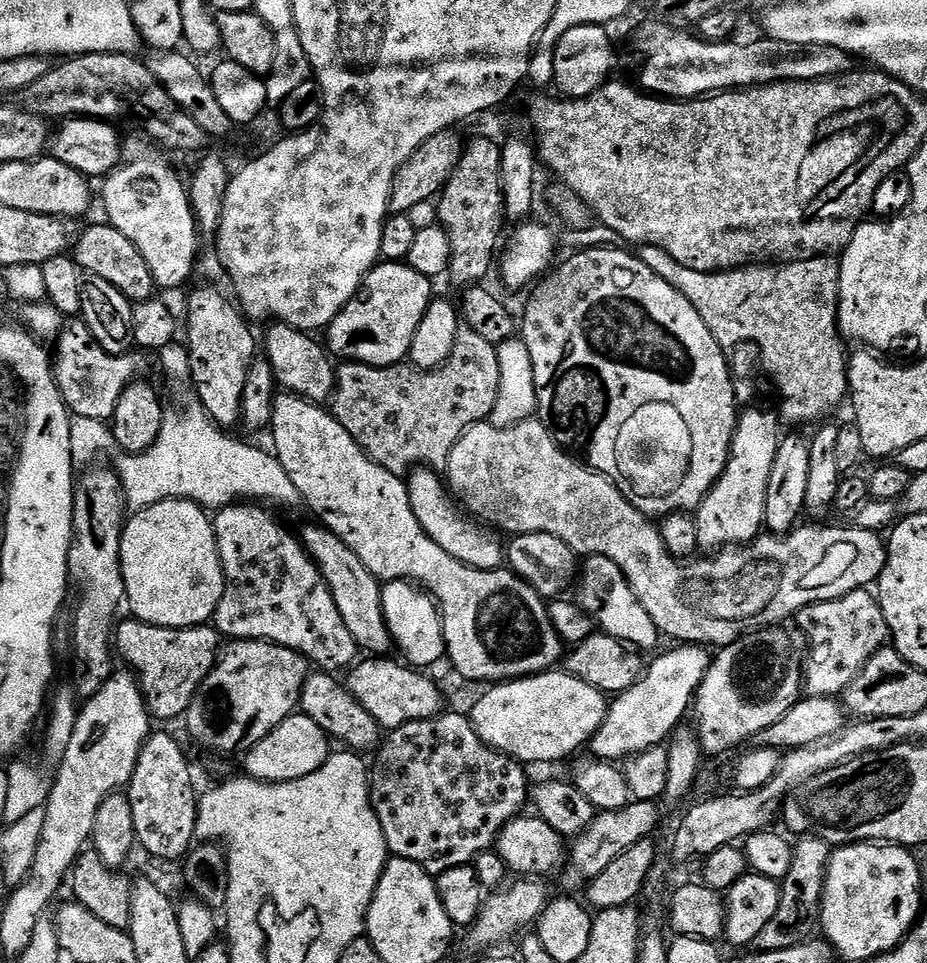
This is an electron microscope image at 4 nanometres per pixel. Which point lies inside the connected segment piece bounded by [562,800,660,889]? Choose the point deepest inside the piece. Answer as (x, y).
(611, 833)

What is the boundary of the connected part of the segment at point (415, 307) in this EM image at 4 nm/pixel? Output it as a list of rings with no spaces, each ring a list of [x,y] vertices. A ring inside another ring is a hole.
[[[380,262],[376,267],[364,277],[364,287],[362,289],[362,298],[351,300],[349,304],[334,318],[334,322],[330,322],[326,329],[326,347],[333,357],[339,358],[344,362],[355,362],[357,364],[369,364],[375,368],[385,368],[391,364],[402,364],[409,359],[408,351],[410,346],[414,342],[414,334],[418,334],[418,322],[422,322],[422,318],[426,314],[429,304],[434,299],[434,293],[432,293],[433,281],[426,274],[418,274],[418,270],[414,270],[406,262]]]

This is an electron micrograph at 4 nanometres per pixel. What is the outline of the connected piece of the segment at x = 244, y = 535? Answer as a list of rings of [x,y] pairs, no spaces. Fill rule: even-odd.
[[[233,502],[215,513],[216,545],[224,571],[224,593],[214,617],[216,631],[233,640],[265,640],[286,646],[305,656],[309,665],[325,672],[340,674],[351,669],[357,663],[358,649],[350,630],[346,630],[346,622],[342,622],[342,614],[338,614],[330,586],[326,586],[303,543],[297,537],[295,540],[264,508],[267,507]]]

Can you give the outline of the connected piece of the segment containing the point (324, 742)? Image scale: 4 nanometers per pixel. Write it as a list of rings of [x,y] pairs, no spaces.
[[[293,714],[287,716],[262,742],[248,749],[243,757],[243,771],[253,780],[261,780],[263,784],[281,784],[282,782],[294,782],[298,778],[306,778],[306,774],[314,774],[330,755],[330,738],[317,726],[309,716]]]

